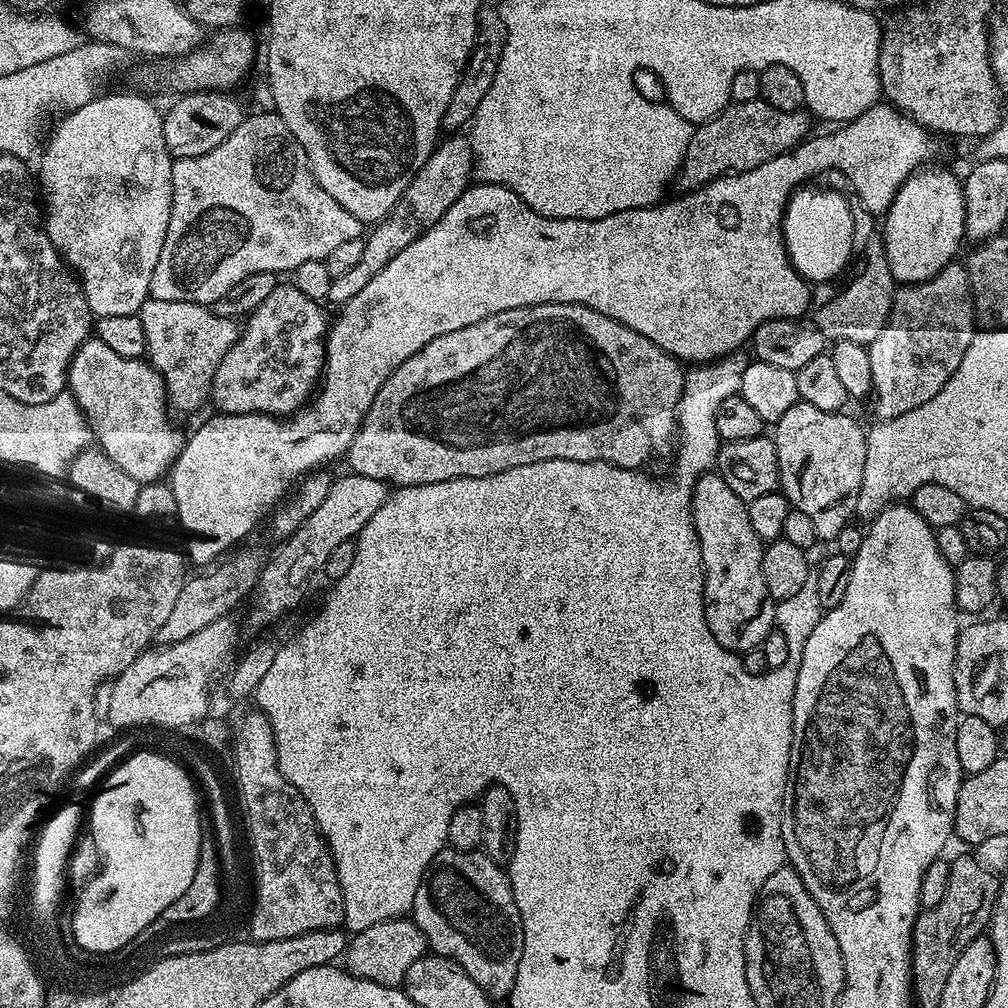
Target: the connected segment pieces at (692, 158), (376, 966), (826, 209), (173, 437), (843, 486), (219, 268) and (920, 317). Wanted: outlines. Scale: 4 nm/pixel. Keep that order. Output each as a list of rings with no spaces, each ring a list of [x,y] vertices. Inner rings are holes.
[[[761,99],[729,103],[718,115],[693,127],[690,146],[686,150],[686,158],[678,173],[678,184],[681,184],[681,189],[695,190],[703,188],[705,184],[717,180],[725,173],[735,174],[754,170],[754,166],[762,166],[762,162],[770,162],[770,158],[778,158],[778,154],[786,154],[792,148],[797,148],[802,141],[809,139],[808,120],[810,121],[810,116],[807,111],[774,110],[774,106]]]
[[[411,918],[387,920],[355,933],[348,949],[344,951],[342,964],[351,976],[378,982],[382,986],[400,988],[404,983],[406,970],[410,970],[410,966],[414,966],[414,962],[418,962],[418,958],[425,956],[428,951],[428,939]]]
[[[812,187],[797,189],[784,211],[784,245],[787,247],[787,254],[791,264],[804,280],[810,284],[815,282],[826,282],[836,277],[846,266],[850,254],[855,251],[853,242],[853,214],[851,203],[841,195],[837,189],[822,188],[812,190]]]
[[[89,338],[70,362],[66,388],[78,402],[88,425],[92,427],[95,443],[106,454],[106,458],[114,462],[114,466],[130,474],[130,478],[134,478],[134,482],[141,486],[163,481],[169,475],[178,454],[184,449],[186,436],[185,433],[172,429],[172,420],[168,417],[168,391],[164,388],[163,378],[151,364],[143,359],[122,358],[122,354],[114,354],[114,350],[110,350],[110,346],[105,346],[101,340]]]
[[[806,403],[795,404],[790,406],[790,410],[786,410],[786,414],[782,414],[782,418],[774,425],[774,439],[776,441],[776,449],[778,450],[778,470],[780,471],[780,486],[779,491],[783,492],[789,505],[792,508],[802,510],[802,514],[807,514],[810,517],[810,522],[814,522],[814,534],[817,541],[828,542],[835,541],[836,535],[843,528],[849,527],[850,521],[856,516],[856,507],[858,506],[858,490],[862,490],[862,470],[866,467],[866,438],[867,431],[856,420],[851,420],[848,414],[844,412],[827,412],[826,410],[818,410],[814,406]]]
[[[260,112],[255,115],[249,115],[244,119],[238,126],[238,130],[234,130],[234,134],[230,134],[230,138],[226,138],[226,142],[214,146],[214,150],[210,150],[198,158],[182,158],[173,163],[170,226],[166,230],[166,242],[162,242],[162,254],[158,254],[158,266],[154,266],[154,278],[150,278],[151,299],[194,302],[210,306],[218,298],[222,298],[222,294],[226,294],[226,290],[230,290],[230,286],[242,282],[242,278],[250,278],[250,274],[259,272],[291,274],[296,271],[298,266],[302,266],[302,262],[324,261],[342,242],[361,239],[360,220],[354,218],[354,214],[350,214],[350,210],[338,206],[338,202],[334,202],[334,198],[330,198],[330,194],[326,194],[326,190],[322,190],[322,186],[318,186],[318,182],[312,177],[312,168],[308,165],[306,154],[302,150],[302,146],[298,146],[294,134],[290,134],[286,122],[282,122],[282,118],[275,112]]]
[[[963,263],[948,264],[934,278],[921,284],[897,287],[888,324],[882,334],[878,334],[878,338],[867,345],[877,417],[880,420],[898,418],[898,414],[906,414],[906,410],[914,410],[922,406],[922,402],[930,402],[930,398],[934,398],[934,394],[938,394],[938,390],[942,390],[942,386],[946,386],[946,382],[950,382],[958,370],[958,362],[962,362],[962,354],[966,354],[966,346],[970,346],[977,331],[978,325],[972,310],[972,287],[967,267]]]

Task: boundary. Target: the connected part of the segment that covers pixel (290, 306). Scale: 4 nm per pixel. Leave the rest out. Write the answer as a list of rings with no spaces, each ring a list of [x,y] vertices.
[[[288,282],[278,284],[266,301],[245,319],[239,338],[215,371],[210,393],[211,403],[217,407],[215,409],[222,414],[266,413],[283,418],[303,408],[319,385],[324,370],[330,320],[322,308],[319,301],[306,297],[295,285]]]

